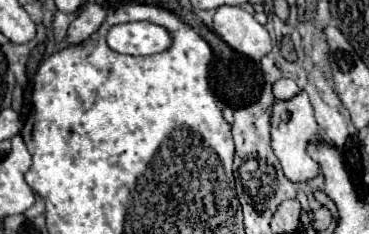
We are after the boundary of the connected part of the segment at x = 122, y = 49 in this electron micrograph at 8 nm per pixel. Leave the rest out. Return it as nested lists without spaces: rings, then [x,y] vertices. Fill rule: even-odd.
[[[149,20],[115,24],[107,34],[107,44],[115,52],[129,56],[151,56],[165,52],[171,42],[171,32]]]

